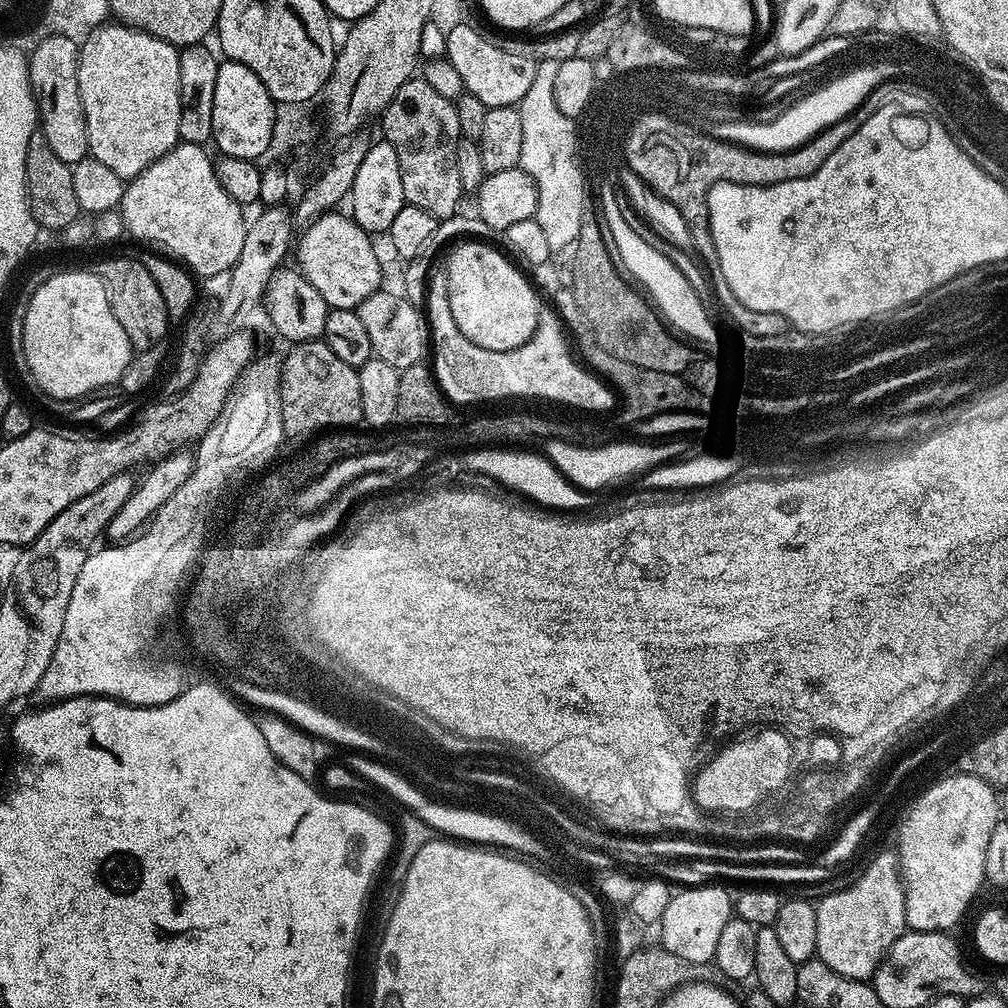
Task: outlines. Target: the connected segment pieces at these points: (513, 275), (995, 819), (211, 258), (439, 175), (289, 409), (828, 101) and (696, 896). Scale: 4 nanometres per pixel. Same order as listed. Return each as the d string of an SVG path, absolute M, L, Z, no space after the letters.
M474 242L478 244L460 244L452 253L448 256L448 264L446 264L446 271L448 273L449 280L449 296L450 296L450 307L451 313L454 314L454 320L458 324L458 329L462 330L466 338L472 339L480 347L488 347L494 351L508 351L514 350L524 344L524 341L529 338L530 329L535 330L539 326L539 308L542 305L542 300L536 297L538 294L537 289L533 287L530 283L529 277L528 280L499 252L496 248L491 248L488 244L482 244L486 242Z
M946 777L929 785L911 801L910 809L904 816L904 821L900 824L900 848L898 855L904 881L904 897L906 898L906 918L908 928L914 932L948 932L963 918L968 912L968 907L972 904L972 899L980 892L980 887L985 887L986 881L984 871L986 870L986 845L990 842L990 834L994 834L994 826L1001 823L1000 800L996 797L997 789L978 777Z
M183 142L171 148L158 162L127 181L118 211L129 237L149 240L149 245L159 246L197 277L223 277L242 254L248 224L242 205L222 190L208 150L202 144Z
M422 78L407 80L385 106L383 139L394 146L402 170L402 194L405 204L426 210L436 221L457 215L462 197L458 178L458 142L462 139L458 114L453 101L442 98Z
M323 339L301 340L289 348L292 349L289 350L288 357L283 357L280 369L280 397L285 437L289 441L307 441L325 430L348 430L359 425L363 421L359 371L342 362L342 358L338 358L334 350L330 350L330 346L324 344Z
M845 71L838 75L837 80L824 84L813 90L809 96L801 98L797 104L781 111L774 118L774 122L744 122L740 124L726 124L716 128L716 139L729 140L731 144L740 144L743 148L756 148L759 152L788 152L806 143L811 136L817 136L826 126L838 122L846 114L850 114L862 101L868 97L870 90L874 90L872 80L876 76L864 76L864 72L856 72L856 76L849 76Z
M684 886L679 889L671 898L670 906L666 906L666 914L662 914L662 942L664 948L670 950L678 958L682 958L691 964L707 964L715 961L718 950L718 937L726 922L734 915L734 900L724 886Z

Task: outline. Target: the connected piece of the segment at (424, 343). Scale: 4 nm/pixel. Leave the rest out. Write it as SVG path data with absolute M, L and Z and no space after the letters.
M378 291L362 301L358 309L366 334L370 334L370 346L375 359L403 370L421 363L429 351L429 329L425 313L397 292Z

